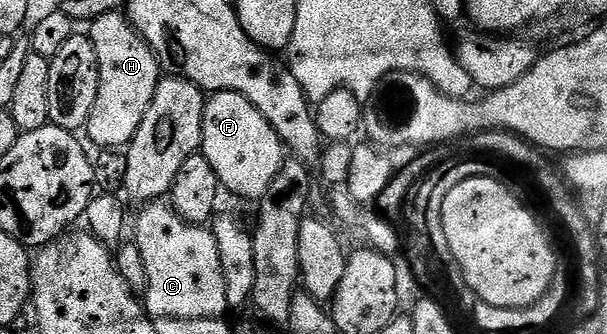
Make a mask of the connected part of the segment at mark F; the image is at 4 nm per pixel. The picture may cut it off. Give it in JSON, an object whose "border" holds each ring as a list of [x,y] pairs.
{"border":[[[213,93],[205,100],[200,147],[221,186],[252,203],[259,202],[270,191],[270,183],[274,183],[278,171],[286,164],[286,146],[274,127],[237,93]]]}

